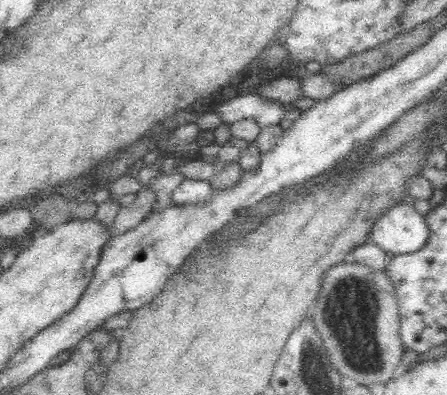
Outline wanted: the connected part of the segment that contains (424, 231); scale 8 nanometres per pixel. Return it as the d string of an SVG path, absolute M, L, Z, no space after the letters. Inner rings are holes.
M404 203L375 223L371 243L387 255L398 256L424 249L431 235L427 219L416 211L414 205Z

